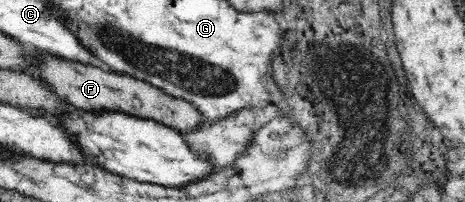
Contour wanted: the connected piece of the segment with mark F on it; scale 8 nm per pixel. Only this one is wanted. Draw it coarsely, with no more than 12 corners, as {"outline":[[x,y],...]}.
{"outline":[[40,51],[28,73],[81,112],[128,114],[184,132],[192,103],[130,75]]}

